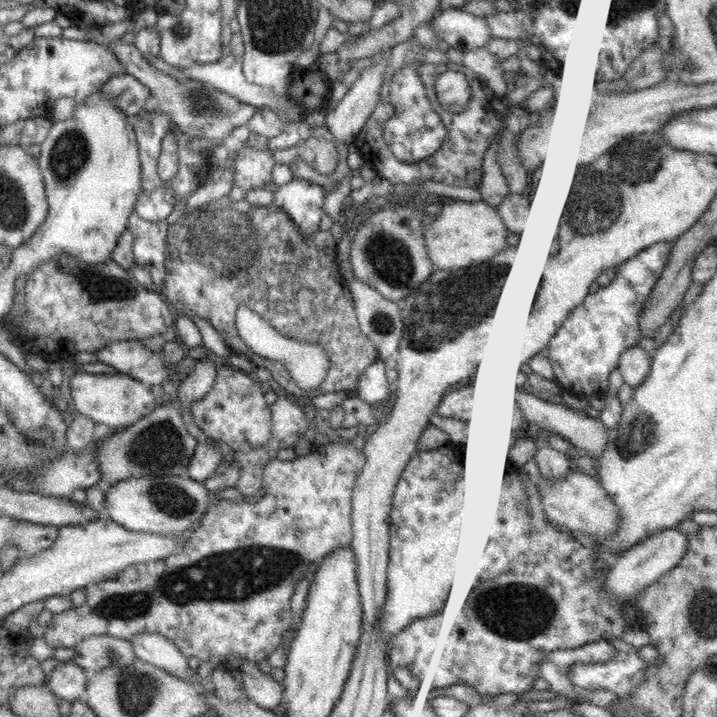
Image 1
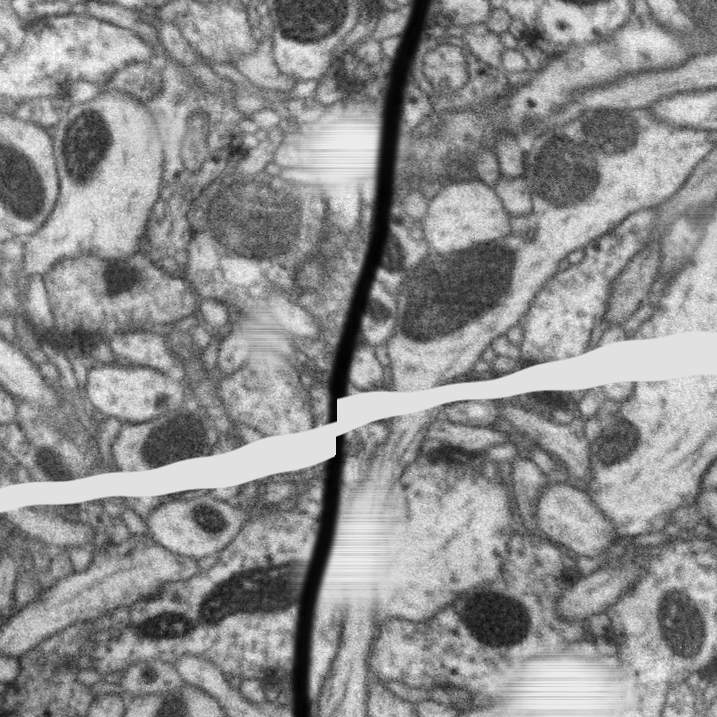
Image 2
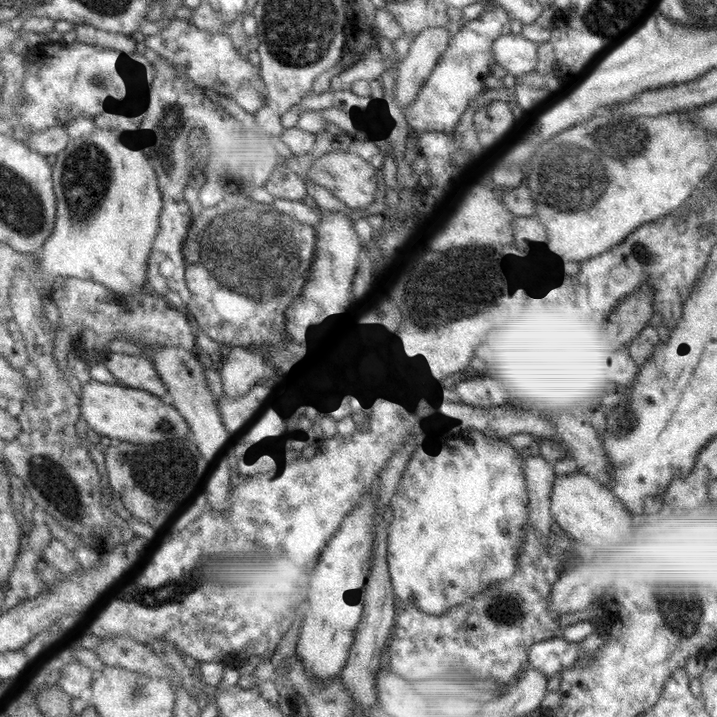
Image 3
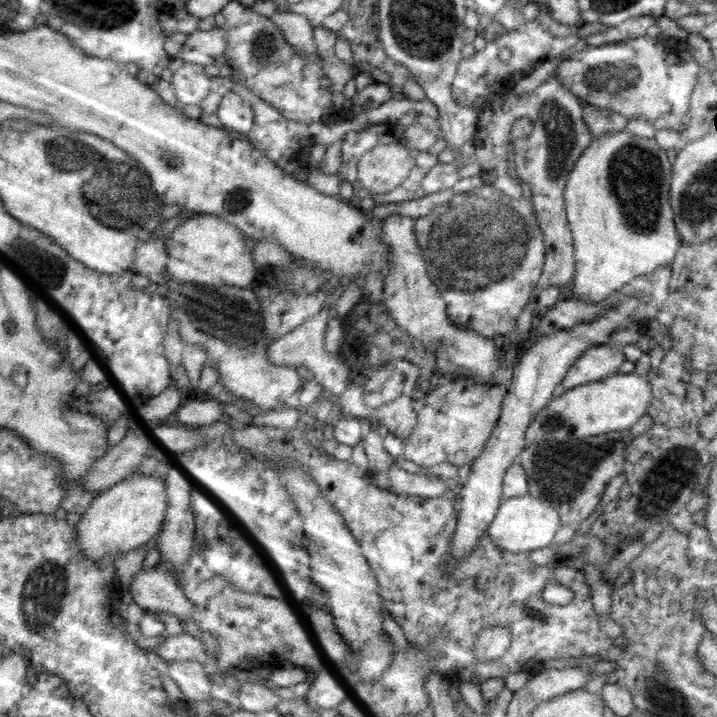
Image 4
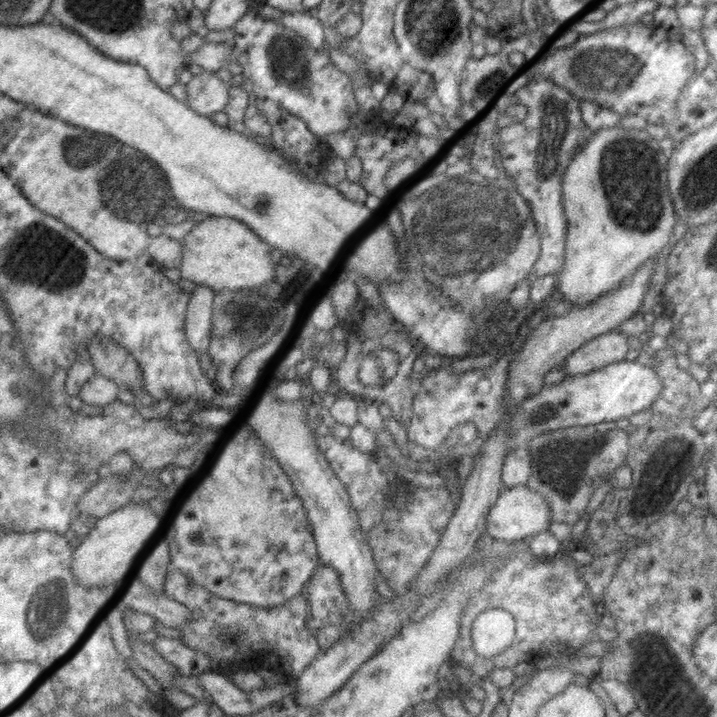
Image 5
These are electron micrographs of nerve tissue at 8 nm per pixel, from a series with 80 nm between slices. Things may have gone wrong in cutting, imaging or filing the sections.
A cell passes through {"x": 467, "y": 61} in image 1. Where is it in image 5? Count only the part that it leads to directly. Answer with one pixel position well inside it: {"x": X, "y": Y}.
{"x": 207, "y": 94}

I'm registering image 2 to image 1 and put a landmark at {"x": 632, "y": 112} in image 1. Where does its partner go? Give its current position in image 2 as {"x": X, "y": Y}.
{"x": 602, "y": 89}

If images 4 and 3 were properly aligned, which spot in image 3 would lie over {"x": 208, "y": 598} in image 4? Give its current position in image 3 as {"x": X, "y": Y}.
{"x": 518, "y": 605}

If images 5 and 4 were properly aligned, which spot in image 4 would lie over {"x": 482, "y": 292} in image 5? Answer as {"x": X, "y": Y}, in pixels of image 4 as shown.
{"x": 493, "y": 307}

